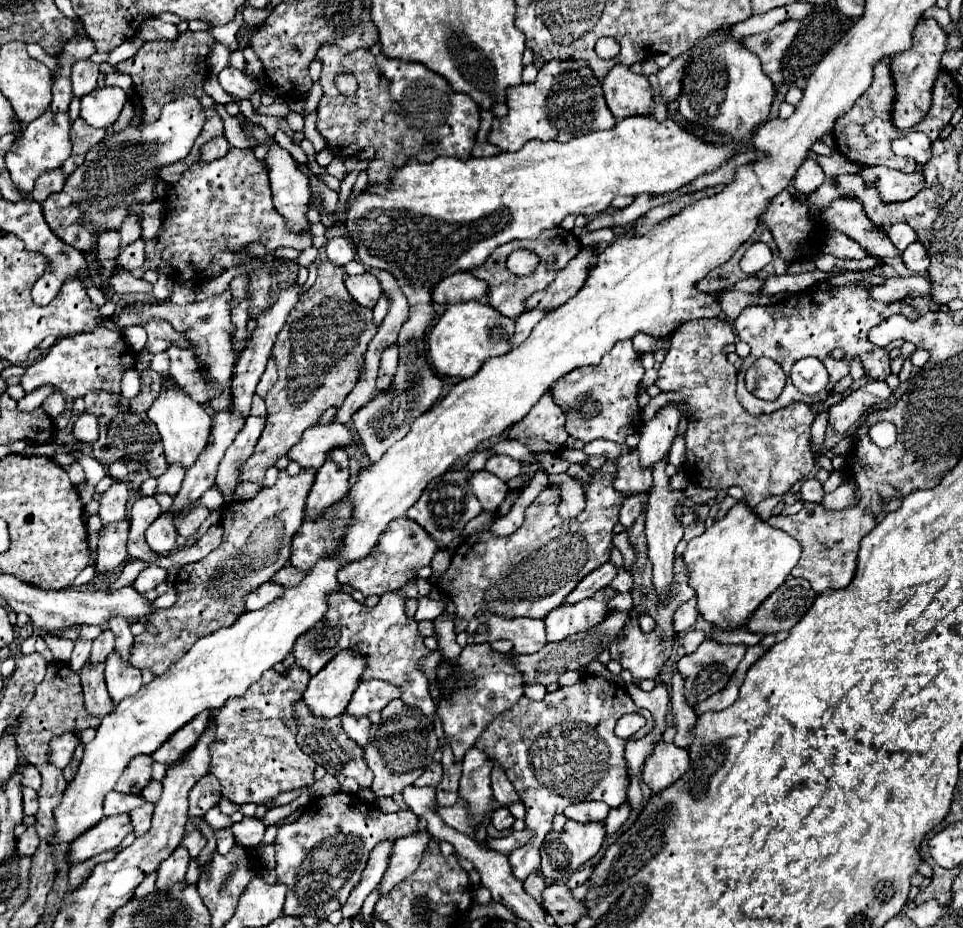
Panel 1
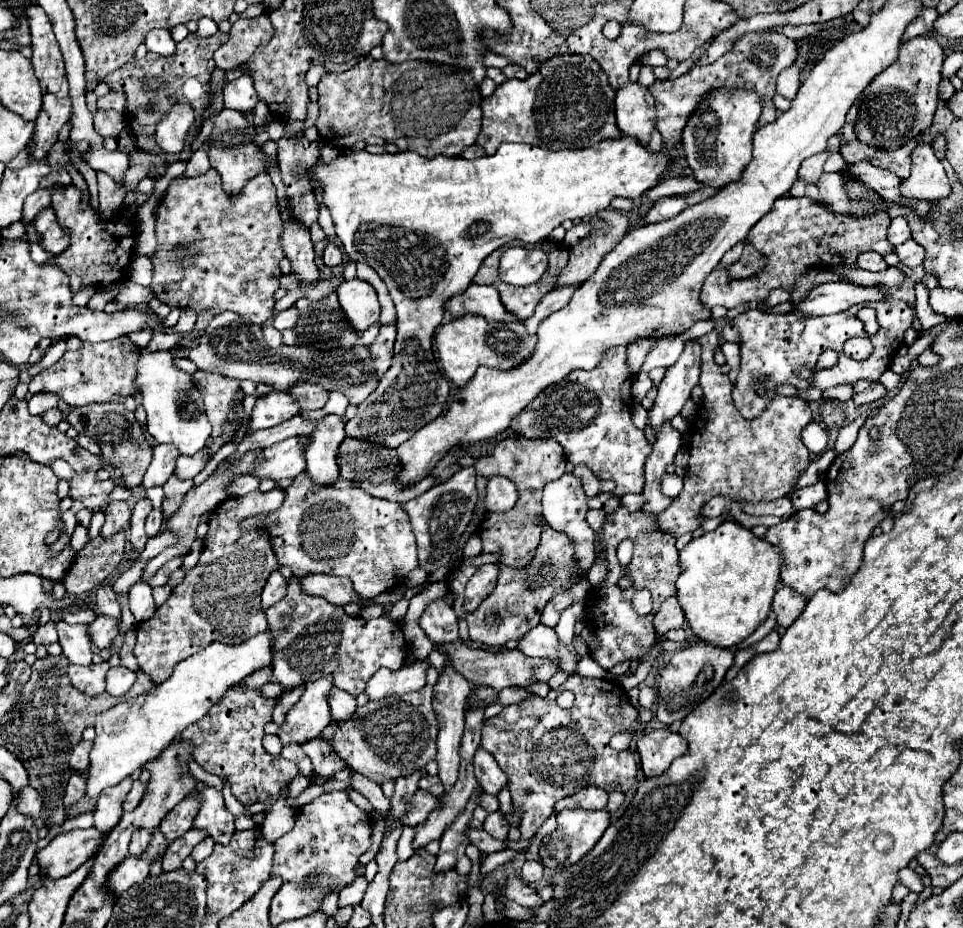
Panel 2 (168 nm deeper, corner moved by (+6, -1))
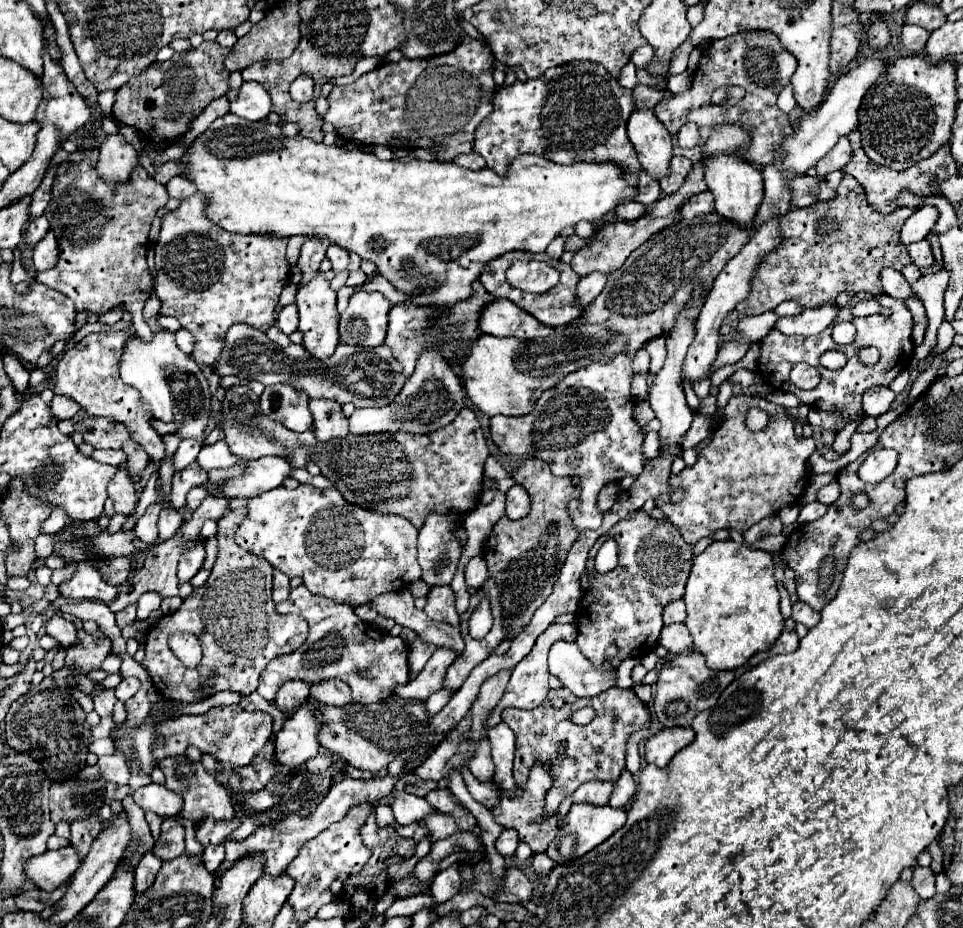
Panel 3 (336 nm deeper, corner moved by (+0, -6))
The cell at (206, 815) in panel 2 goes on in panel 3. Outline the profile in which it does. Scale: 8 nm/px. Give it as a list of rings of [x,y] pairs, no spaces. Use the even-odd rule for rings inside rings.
[[[167,756],[163,760],[157,762],[157,766],[163,770],[165,774],[165,786],[183,794],[185,798],[185,806],[181,816],[193,822],[199,822],[201,818],[213,816],[215,820],[233,820],[235,818],[235,808],[231,802],[231,796],[227,794],[227,790],[203,768],[201,762],[193,762],[187,756]]]

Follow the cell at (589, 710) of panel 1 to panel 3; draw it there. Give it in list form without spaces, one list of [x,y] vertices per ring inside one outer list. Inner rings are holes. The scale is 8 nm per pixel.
[[[561,688],[557,694],[565,700],[565,708],[555,710],[549,704],[543,704],[533,710],[505,708],[503,722],[515,732],[515,762],[513,776],[515,782],[527,782],[529,770],[535,764],[543,764],[553,772],[553,788],[547,792],[545,814],[553,816],[563,798],[571,796],[583,782],[589,780],[611,780],[617,782],[621,770],[625,768],[627,756],[627,740],[633,730],[643,730],[651,724],[651,712],[647,704],[643,704],[633,690],[609,688],[595,698],[575,698],[569,690]],[[595,706],[597,716],[587,726],[577,726],[569,722],[569,714],[573,708]]]

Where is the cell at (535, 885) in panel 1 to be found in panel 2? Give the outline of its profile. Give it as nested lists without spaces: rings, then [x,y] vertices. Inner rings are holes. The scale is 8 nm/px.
[[[525,861],[519,877],[521,877],[523,883],[529,883],[529,885],[537,883],[543,877],[543,865],[539,861]]]

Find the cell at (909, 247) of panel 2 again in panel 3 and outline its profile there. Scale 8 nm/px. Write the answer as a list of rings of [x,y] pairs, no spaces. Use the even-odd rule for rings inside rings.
[[[927,240],[911,244],[911,246],[907,246],[907,250],[909,250],[909,256],[915,266],[919,266],[919,268],[933,266],[935,260],[933,260],[933,252],[931,252],[931,244]]]

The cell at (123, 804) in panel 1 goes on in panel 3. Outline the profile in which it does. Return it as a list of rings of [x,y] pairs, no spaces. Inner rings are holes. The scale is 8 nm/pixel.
[[[149,784],[135,792],[135,802],[147,812],[155,812],[159,816],[179,816],[183,810],[183,796],[177,792],[171,792],[167,786],[161,784]]]

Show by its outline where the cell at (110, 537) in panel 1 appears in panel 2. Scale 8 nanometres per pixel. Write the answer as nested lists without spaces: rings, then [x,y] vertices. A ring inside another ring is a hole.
[[[111,501],[105,509],[105,523],[101,527],[101,537],[103,539],[111,539],[113,535],[117,535],[117,531],[125,533],[129,529],[129,505],[127,501]]]

